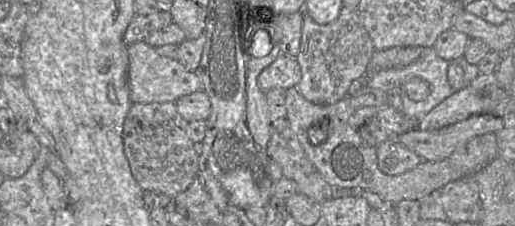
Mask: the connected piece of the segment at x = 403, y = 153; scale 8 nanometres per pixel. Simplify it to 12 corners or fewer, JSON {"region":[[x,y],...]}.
{"region":[[397,141],[376,148],[381,172],[395,176],[422,159]]}

